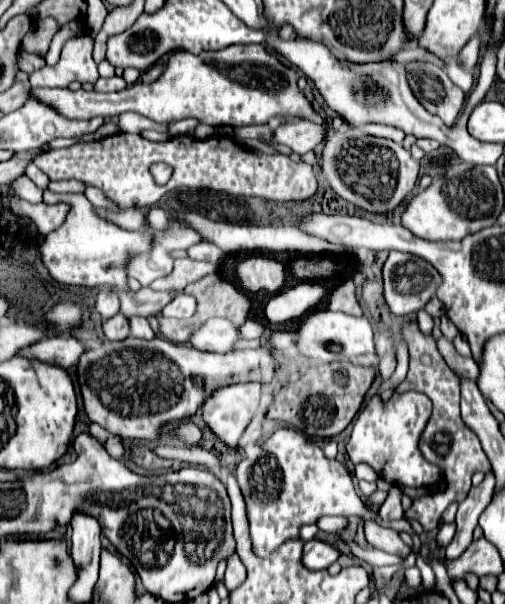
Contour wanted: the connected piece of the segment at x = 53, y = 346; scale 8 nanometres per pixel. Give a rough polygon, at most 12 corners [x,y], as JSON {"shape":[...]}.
{"shape":[[73,336],[45,338],[19,354],[77,366],[87,344]]}

